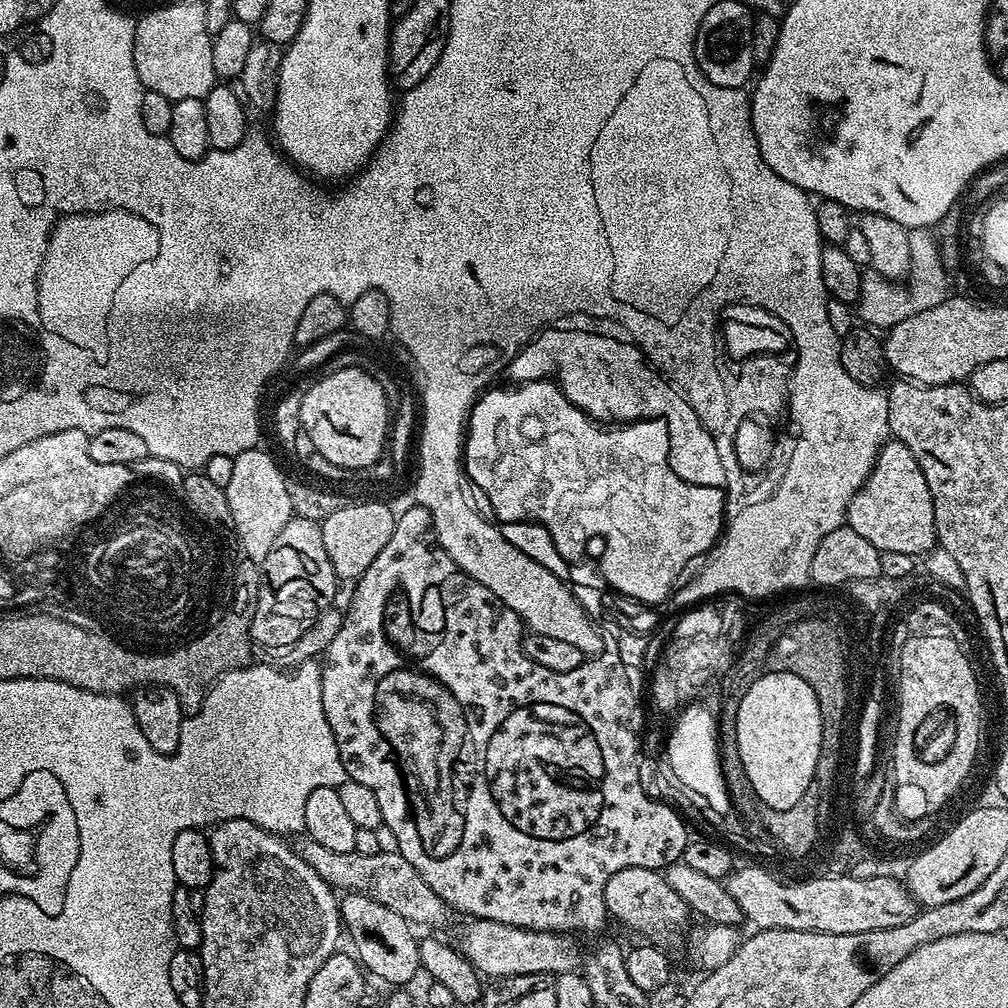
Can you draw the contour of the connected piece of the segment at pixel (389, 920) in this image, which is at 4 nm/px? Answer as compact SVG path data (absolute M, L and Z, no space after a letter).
M348 894L339 901L340 919L343 927L346 929L346 936L352 939L354 955L361 965L369 973L372 972L380 980L385 980L388 984L408 984L415 978L416 972L421 971L420 967L420 940L415 936L413 925L403 920L398 914L394 914L394 910L386 910L386 906L382 906L382 902L374 902L365 896Z

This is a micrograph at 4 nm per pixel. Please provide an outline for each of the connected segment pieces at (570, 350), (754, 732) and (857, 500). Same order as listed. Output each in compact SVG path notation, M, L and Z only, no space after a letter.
M548 326L537 332L509 362L506 376L512 379L509 381L513 385L551 378L560 387L562 394L566 394L571 404L578 406L578 410L582 410L587 416L601 422L633 422L645 418L659 418L662 406L676 403L676 389L648 363L644 353L635 343L614 336L590 334L586 330L578 330L571 326L556 327L560 326Z
M770 676L767 680L762 679L751 691L746 691L736 710L736 750L741 755L741 764L749 778L751 795L761 799L767 807L776 805L776 811L784 811L803 792L812 773L813 760L816 758L820 730L812 692L809 692L800 680L793 679L793 676Z
M895 438L889 439L884 447L880 449L880 453L876 456L876 465L872 467L872 472L868 476L868 481L866 481L854 494L854 498L850 502L846 524L847 527L854 530L854 534L862 534L862 538L866 538L879 552L895 550L901 554L910 554L911 556L920 558L931 552L933 548L937 547L938 541L936 539L936 527L934 526L934 502L932 501L932 495L930 494L930 486L926 486L926 477L922 474L922 466L918 466L918 462L914 462L914 454L910 454L910 450L902 443L902 441Z

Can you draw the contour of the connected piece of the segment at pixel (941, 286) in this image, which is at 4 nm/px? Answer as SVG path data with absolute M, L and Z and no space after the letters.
M913 228L909 231L910 262L912 270L906 277L908 289L900 288L899 283L885 280L873 270L868 270L860 277L860 299L858 301L858 316L872 330L887 330L898 322L918 314L922 310L930 310L930 306L938 306L943 300L949 299L948 280L950 273L942 266L940 245L935 235L927 228Z

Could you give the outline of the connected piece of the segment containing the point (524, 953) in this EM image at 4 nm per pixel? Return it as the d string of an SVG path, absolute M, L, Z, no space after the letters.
M473 919L468 933L458 941L460 953L484 978L574 972L581 967L582 951L571 935L563 932L535 932L518 926L506 926L493 920Z

